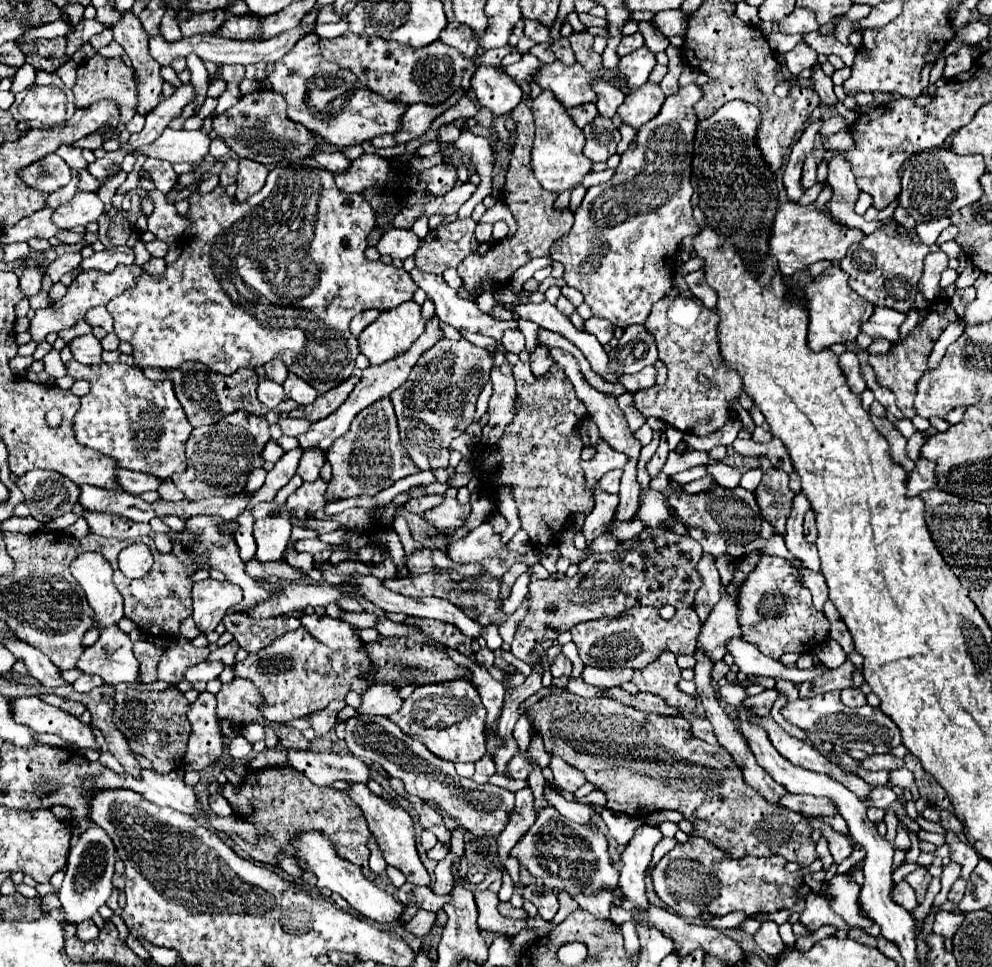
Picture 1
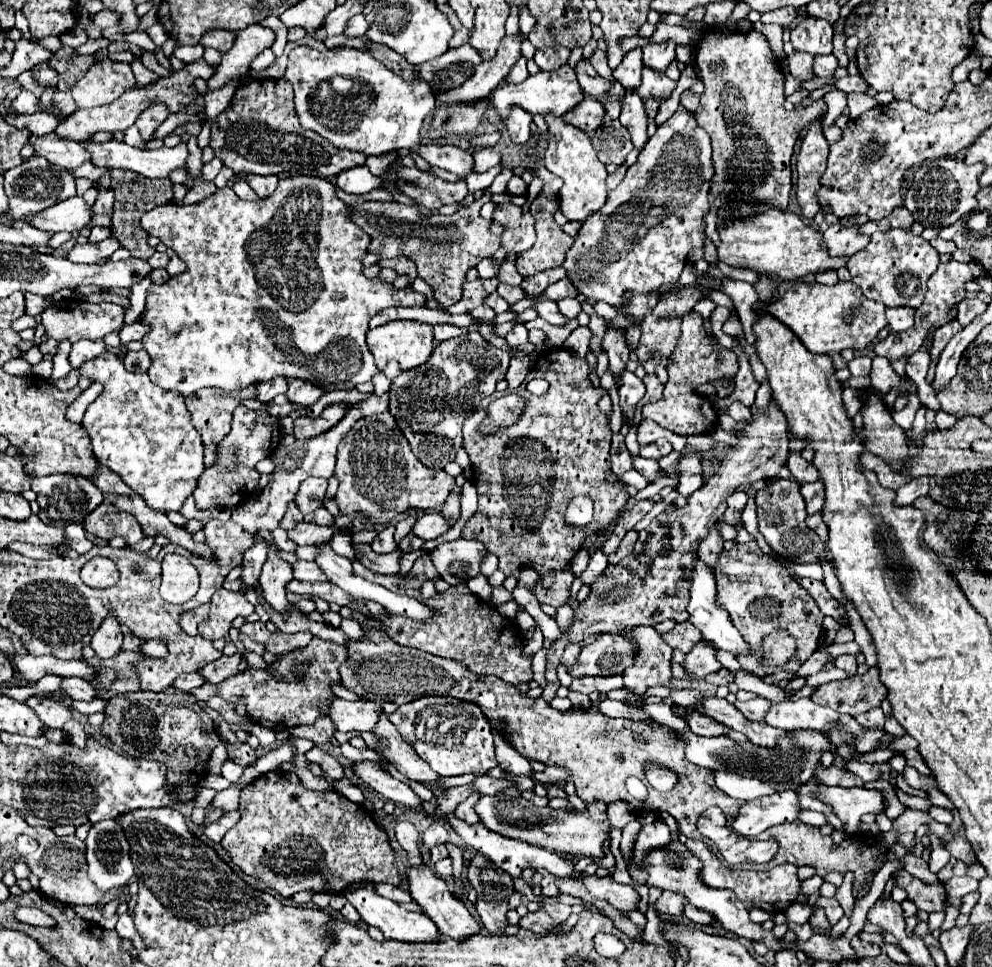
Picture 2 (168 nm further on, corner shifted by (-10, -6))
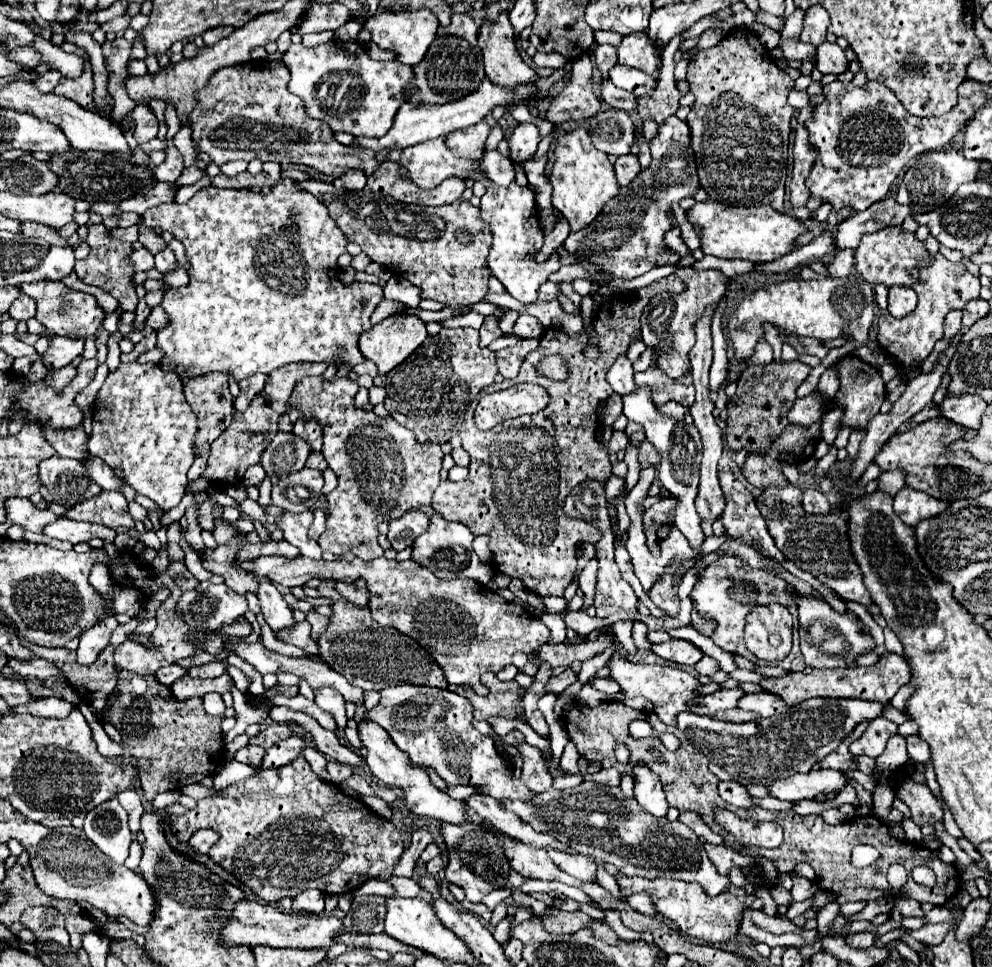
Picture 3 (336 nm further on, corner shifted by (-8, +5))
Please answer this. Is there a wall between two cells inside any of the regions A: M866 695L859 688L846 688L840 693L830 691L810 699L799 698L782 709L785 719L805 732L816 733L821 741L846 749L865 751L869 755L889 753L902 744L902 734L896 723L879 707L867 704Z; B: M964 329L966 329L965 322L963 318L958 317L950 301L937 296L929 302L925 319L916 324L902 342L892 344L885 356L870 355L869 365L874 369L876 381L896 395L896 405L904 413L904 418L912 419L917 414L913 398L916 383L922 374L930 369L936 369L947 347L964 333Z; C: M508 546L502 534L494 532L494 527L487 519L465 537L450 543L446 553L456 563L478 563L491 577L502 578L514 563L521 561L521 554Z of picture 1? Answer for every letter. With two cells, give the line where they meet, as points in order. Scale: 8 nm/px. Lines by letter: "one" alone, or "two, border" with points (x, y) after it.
A: two, border (840, 693), (840, 699), (846, 705), (853, 707), (866, 704)
B: two, border (958, 318), (933, 343), (932, 349), (927, 356), (926, 370)
C: one

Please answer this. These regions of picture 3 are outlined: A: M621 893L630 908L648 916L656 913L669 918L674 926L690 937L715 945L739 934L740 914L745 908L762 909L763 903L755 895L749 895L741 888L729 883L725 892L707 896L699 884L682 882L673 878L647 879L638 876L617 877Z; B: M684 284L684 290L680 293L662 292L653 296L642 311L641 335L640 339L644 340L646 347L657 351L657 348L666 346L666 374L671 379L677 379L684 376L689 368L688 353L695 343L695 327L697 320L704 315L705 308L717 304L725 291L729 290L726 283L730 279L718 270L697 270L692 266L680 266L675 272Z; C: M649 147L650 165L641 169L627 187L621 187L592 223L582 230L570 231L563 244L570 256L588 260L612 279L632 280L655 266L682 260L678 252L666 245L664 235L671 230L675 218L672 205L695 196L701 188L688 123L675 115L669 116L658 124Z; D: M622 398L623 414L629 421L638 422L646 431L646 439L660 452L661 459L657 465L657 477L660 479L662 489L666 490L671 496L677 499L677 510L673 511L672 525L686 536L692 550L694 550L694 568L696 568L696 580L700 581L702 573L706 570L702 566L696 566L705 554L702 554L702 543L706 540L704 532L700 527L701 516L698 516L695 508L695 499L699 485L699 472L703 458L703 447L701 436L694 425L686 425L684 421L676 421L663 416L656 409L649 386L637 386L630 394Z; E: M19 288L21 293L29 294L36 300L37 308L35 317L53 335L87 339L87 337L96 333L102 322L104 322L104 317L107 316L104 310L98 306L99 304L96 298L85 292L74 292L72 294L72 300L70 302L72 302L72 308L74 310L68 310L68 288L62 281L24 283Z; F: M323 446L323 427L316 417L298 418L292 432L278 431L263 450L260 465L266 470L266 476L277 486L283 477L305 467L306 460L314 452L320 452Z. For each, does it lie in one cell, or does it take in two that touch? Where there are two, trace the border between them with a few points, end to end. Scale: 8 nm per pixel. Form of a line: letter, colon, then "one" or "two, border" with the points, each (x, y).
A: two, border (624, 898), (637, 891), (644, 891), (652, 899), (656, 912)
B: one
C: one
D: one
E: one
F: two, border (291, 432), (303, 439), (312, 451)

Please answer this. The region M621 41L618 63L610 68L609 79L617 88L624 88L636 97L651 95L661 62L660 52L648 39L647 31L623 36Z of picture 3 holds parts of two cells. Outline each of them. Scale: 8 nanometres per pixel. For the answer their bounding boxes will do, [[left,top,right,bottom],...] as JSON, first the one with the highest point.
[[617,31,661,74],[608,63,656,97]]

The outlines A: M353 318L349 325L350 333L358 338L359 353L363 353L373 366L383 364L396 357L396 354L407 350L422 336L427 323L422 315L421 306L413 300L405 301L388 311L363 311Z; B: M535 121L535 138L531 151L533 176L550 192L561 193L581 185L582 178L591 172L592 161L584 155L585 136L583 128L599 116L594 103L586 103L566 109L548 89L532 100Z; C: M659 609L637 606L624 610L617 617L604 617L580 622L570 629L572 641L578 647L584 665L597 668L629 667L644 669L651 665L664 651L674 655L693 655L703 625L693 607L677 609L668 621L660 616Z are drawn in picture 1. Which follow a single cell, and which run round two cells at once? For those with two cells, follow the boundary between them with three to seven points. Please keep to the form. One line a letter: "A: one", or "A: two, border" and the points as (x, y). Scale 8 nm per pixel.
A: two, border (381, 312), (369, 324), (356, 337)
B: two, border (566, 109), (573, 122), (582, 129)
C: one

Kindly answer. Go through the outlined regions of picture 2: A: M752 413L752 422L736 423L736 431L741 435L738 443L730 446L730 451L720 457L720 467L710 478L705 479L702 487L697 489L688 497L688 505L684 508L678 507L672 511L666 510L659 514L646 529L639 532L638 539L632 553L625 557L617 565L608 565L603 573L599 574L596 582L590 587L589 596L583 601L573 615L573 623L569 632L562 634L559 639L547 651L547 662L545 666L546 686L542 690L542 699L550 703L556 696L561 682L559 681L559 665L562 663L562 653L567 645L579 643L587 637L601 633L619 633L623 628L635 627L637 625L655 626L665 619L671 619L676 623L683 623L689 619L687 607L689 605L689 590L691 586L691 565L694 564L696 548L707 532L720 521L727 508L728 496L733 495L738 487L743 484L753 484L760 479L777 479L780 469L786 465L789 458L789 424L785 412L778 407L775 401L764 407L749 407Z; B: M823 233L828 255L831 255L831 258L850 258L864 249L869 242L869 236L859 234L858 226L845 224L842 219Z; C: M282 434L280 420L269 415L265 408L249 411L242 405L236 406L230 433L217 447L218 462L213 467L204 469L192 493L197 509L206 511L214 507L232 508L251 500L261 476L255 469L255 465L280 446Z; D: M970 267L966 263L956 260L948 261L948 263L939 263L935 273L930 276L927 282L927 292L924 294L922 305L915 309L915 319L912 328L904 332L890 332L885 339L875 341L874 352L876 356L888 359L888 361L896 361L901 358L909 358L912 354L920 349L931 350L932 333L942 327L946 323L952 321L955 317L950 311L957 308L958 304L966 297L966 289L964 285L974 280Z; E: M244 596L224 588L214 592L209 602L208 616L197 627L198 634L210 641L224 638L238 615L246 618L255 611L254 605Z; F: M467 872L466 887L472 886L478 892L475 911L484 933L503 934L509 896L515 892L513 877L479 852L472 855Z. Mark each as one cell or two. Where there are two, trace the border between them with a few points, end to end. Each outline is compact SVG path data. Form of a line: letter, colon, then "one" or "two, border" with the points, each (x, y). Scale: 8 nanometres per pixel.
A: one
B: one
C: one
D: one
E: one
F: one

